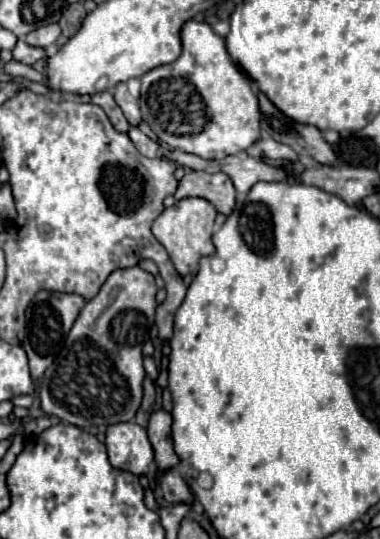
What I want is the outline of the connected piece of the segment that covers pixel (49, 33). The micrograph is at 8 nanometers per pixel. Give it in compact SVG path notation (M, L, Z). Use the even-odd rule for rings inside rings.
M46 24L34 32L30 32L24 40L30 44L30 46L40 46L40 48L48 48L52 46L58 38L60 38L62 30L58 24Z

